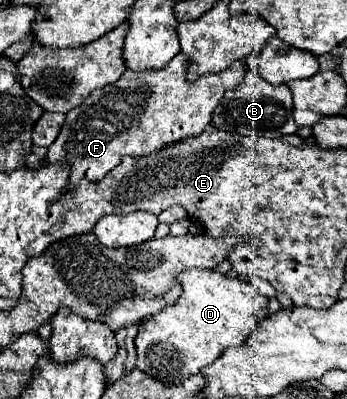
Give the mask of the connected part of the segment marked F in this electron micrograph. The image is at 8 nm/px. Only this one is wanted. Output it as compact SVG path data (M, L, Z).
M185 53L175 55L163 69L149 69L147 73L133 73L133 69L127 69L119 81L93 91L83 101L83 105L71 109L67 113L61 133L55 139L55 143L49 147L49 153L45 159L51 163L55 163L55 161L71 163L69 189L75 189L81 179L99 181L105 173L109 173L113 167L119 165L121 155L131 155L131 157L149 155L149 153L161 149L163 145L169 145L173 141L201 133L209 125L211 113L219 105L221 97L229 89L235 89L243 81L245 71L249 71L249 65L245 65L245 59L241 59L241 61L233 63L227 71L207 73L203 77L197 77L195 81L189 81L185 77Z

